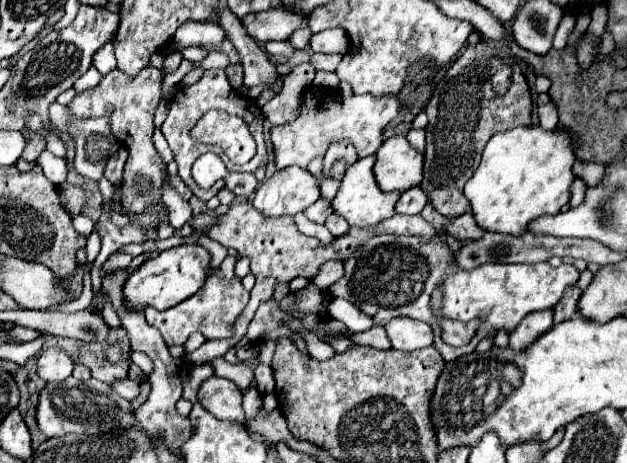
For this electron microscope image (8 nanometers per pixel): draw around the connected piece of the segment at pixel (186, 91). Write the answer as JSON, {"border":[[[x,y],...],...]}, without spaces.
{"border":[[[205,70],[205,74],[201,76],[199,82],[195,82],[195,84],[191,84],[191,86],[181,86],[181,88],[175,92],[175,96],[171,98],[171,106],[169,106],[167,120],[165,120],[163,126],[161,126],[163,136],[167,138],[169,148],[171,148],[171,152],[175,154],[175,162],[177,162],[177,166],[179,166],[179,176],[181,176],[183,182],[191,188],[191,192],[193,192],[199,200],[203,200],[203,202],[207,202],[209,198],[217,196],[217,192],[225,186],[225,180],[215,182],[209,190],[201,190],[201,188],[195,184],[193,176],[191,176],[191,166],[193,166],[193,162],[195,162],[201,154],[205,154],[205,152],[218,154],[227,162],[227,158],[225,158],[225,154],[223,154],[223,150],[219,146],[215,145],[212,146],[210,150],[207,150],[207,144],[201,144],[201,142],[197,142],[195,138],[191,138],[191,128],[197,124],[197,118],[201,118],[207,110],[225,110],[225,112],[231,112],[231,114],[243,118],[243,120],[247,122],[247,126],[251,126],[249,130],[251,130],[251,134],[253,134],[253,138],[255,138],[255,142],[257,142],[257,154],[249,160],[249,164],[245,164],[243,168],[241,168],[241,166],[235,166],[235,170],[255,172],[259,166],[265,166],[265,164],[267,164],[267,148],[265,148],[265,140],[263,140],[263,114],[261,114],[261,110],[257,108],[257,104],[255,104],[253,100],[249,102],[243,94],[239,94],[237,90],[231,88],[231,84],[229,84],[229,80],[227,80],[227,76],[225,76],[225,70]]]}

